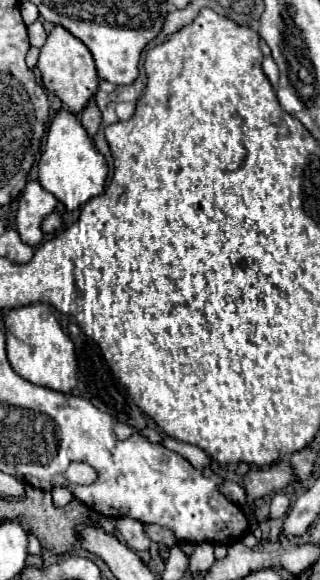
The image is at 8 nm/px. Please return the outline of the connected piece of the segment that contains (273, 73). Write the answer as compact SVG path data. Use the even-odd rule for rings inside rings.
M266 57L264 59L264 73L268 75L268 79L270 79L270 83L272 83L272 87L276 89L278 87L278 67L276 67L276 63L274 63L274 59L272 57Z

